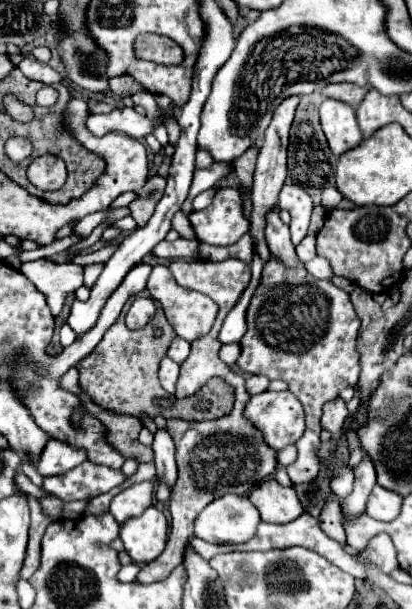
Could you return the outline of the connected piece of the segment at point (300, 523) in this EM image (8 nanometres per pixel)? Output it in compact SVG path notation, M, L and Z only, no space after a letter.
M303 513L301 517L297 517L295 521L291 523L285 523L285 525L273 525L273 523L261 523L259 529L257 529L257 535L243 543L243 545L211 545L211 543L205 543L197 537L191 539L191 545L193 549L197 549L197 553L203 557L203 559L211 559L213 555L217 553L227 553L227 551L269 551L269 549L287 549L287 547L305 547L305 549L311 549L319 555L323 555L327 561L331 561L333 565L337 565L341 571L357 577L357 579L365 579L365 567L363 563L355 561L355 557L347 557L347 553L343 553L341 545L337 541L333 541L327 533L323 533L323 529L319 527L319 521L315 517L311 517L309 513Z

